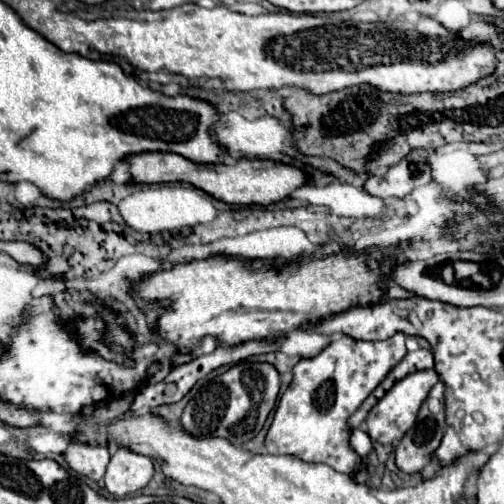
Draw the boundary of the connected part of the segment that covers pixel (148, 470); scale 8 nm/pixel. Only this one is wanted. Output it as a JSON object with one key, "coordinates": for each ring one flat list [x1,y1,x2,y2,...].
{"coordinates":[[120,447,106,469,106,489,116,495,124,497,148,485,154,475,154,465,150,457,136,455,130,449]]}

